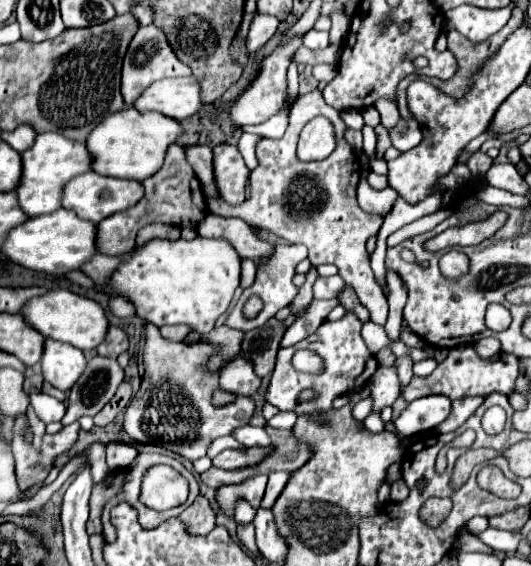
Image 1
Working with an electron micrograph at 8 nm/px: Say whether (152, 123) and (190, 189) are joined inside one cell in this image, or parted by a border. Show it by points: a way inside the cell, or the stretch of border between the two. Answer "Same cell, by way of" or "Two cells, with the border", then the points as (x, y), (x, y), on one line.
Two cells, with the border (141, 183), (148, 177), (153, 176), (154, 173), (157, 173), (162, 168), (162, 165), (165, 163), (166, 153), (169, 151), (169, 146), (178, 143)

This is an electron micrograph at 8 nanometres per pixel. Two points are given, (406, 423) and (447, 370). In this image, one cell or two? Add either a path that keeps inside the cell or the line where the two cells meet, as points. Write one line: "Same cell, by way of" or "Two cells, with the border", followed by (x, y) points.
Two cells, with the border (409, 403), (411, 403), (413, 400), (416, 400), (417, 398), (422, 398), (430, 395), (448, 396), (452, 401)

